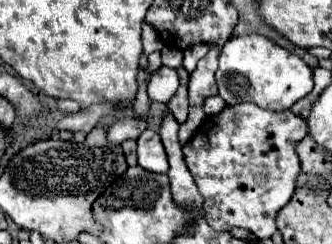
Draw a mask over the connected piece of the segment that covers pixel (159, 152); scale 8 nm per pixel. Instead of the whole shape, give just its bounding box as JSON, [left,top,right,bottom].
[137,129,169,173]

